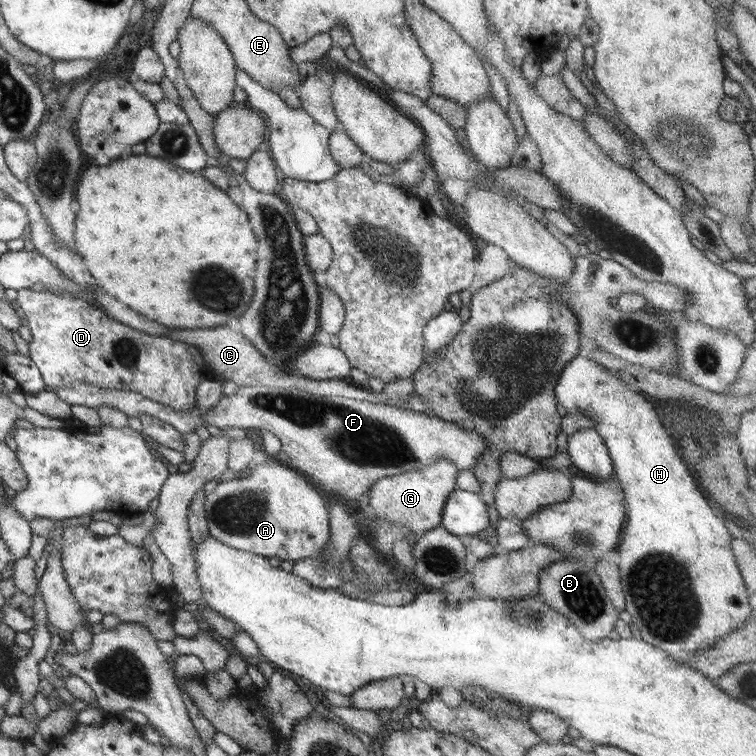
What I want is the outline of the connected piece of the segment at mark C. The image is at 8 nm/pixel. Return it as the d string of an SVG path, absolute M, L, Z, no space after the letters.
M227 325L203 329L174 328L170 331L169 337L172 340L184 342L188 346L195 346L204 357L205 364L216 376L220 376L226 381L232 381L240 387L264 385L272 388L296 388L315 395L341 396L344 398L372 401L373 403L386 402L388 404L388 401L390 401L390 404L394 406L400 406L402 401L406 401L410 397L410 394L414 393L414 377L390 382L385 384L382 392L372 393L366 387L356 387L353 383L348 384L340 379L312 380L304 376L294 375L291 372L280 373L266 356L262 356L262 352L256 350L256 346L246 336L231 330Z

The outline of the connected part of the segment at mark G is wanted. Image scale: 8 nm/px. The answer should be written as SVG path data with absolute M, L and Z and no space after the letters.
M436 459L434 463L418 471L406 471L378 479L368 492L368 502L380 519L392 521L402 529L422 534L442 522L444 504L450 492L456 489L458 474L456 465L450 459Z

